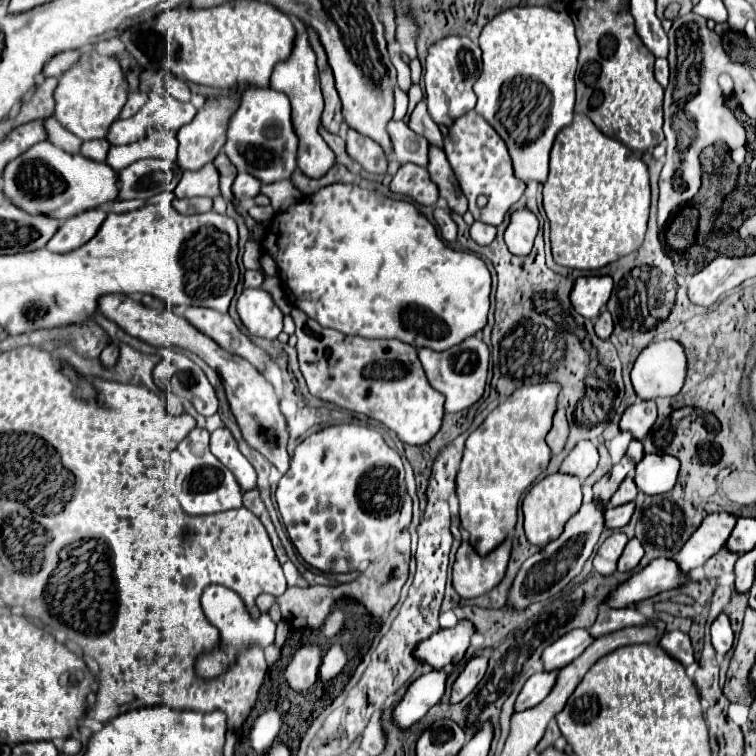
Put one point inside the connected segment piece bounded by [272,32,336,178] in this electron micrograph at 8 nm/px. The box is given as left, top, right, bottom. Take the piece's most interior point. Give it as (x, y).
(298, 78)

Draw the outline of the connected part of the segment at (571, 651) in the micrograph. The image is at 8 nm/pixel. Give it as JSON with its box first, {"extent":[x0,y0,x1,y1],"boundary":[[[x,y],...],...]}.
{"extent":[544,628,596,670],"boundary":[[[576,628],[568,634],[564,634],[560,640],[550,644],[544,650],[544,670],[564,668],[572,660],[576,660],[596,638],[586,628]]]}

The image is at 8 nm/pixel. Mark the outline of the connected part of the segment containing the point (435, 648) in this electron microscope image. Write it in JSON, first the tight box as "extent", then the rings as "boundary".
{"extent":[416,620,476,668],"boundary":[[[460,620],[454,628],[438,630],[428,640],[418,644],[416,656],[430,664],[432,668],[446,668],[454,666],[462,660],[464,652],[470,646],[470,638],[476,632],[474,624],[468,620]]]}

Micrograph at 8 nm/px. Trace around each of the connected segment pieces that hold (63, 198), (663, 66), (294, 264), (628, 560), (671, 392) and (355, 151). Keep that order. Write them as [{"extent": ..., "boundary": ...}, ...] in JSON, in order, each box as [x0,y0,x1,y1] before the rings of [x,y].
[{"extent":[2,140,116,220],"boundary":[[[44,140],[6,164],[2,172],[2,192],[14,206],[32,216],[44,214],[66,220],[112,200],[112,196],[116,196],[116,174],[106,162],[92,162],[80,154],[68,154]]]},{"extent":[656,58,668,88],"boundary":[[[656,58],[656,80],[660,82],[662,88],[668,86],[668,60],[666,58]]]},{"extent":[262,184,490,352],"boundary":[[[330,184],[310,196],[304,196],[300,202],[292,204],[288,210],[278,212],[264,234],[262,248],[278,264],[278,278],[292,306],[308,314],[312,320],[316,320],[324,328],[332,328],[342,334],[352,334],[352,336],[362,336],[362,338],[398,338],[416,348],[430,348],[430,350],[442,352],[444,348],[452,348],[452,344],[460,344],[460,340],[464,340],[466,336],[476,334],[486,324],[486,316],[490,308],[490,272],[486,264],[476,254],[456,252],[448,248],[436,234],[436,228],[412,202],[392,200],[384,194],[378,194],[378,192],[372,192],[354,184]]]},{"extent":[618,538,644,572],"boundary":[[[632,538],[626,544],[626,548],[624,548],[624,552],[622,552],[620,560],[618,560],[618,572],[630,572],[632,568],[638,566],[638,562],[642,560],[642,556],[644,556],[644,548],[642,548],[640,540]]]},{"extent":[630,338,688,400],"boundary":[[[670,338],[670,340],[650,342],[636,358],[630,378],[632,378],[632,386],[634,386],[636,394],[642,400],[654,400],[660,396],[676,396],[686,382],[686,370],[688,370],[686,350],[678,340]]]},{"extent":[346,128,388,174],"boundary":[[[348,128],[346,150],[348,150],[350,158],[354,158],[358,164],[362,164],[362,168],[366,172],[386,174],[386,170],[388,170],[388,158],[384,154],[384,150],[380,148],[380,144],[372,142],[368,136],[358,134],[352,128]]]}]

